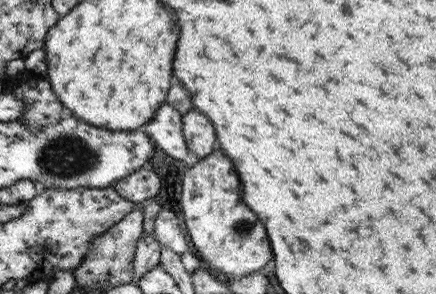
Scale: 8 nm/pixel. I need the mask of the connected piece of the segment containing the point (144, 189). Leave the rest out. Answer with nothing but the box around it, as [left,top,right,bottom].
[113,168,161,203]

